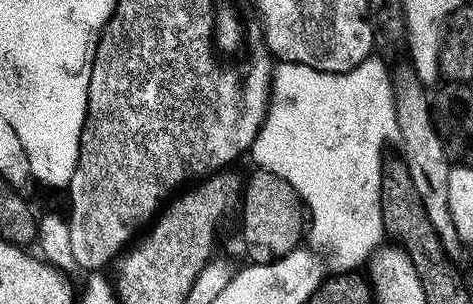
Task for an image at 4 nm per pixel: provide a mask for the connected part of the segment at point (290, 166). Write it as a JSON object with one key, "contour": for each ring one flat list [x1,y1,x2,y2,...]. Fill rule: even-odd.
{"contour":[[370,55,367,59,363,59,363,63,359,63,354,69,351,71,347,71,346,73,324,73,323,71,319,71,318,69,312,69,311,67,307,67,306,65,300,65,299,63,291,63,290,61,283,61,273,66,273,84,269,87,269,110,265,112,265,118,263,119,263,123,261,124,261,130,257,135,255,135,255,143,253,144,251,150,251,158,253,157,253,161,258,170,265,170,267,172,273,172,275,175,279,177,279,179,283,179,287,184,294,189,298,198,307,206,309,204,309,213,307,209,307,217,309,217,313,222,309,225,309,241,308,244,312,246,314,250,323,258,324,264,326,266,330,265,330,270,333,273,351,273,357,270,360,270,362,266,366,264,366,261,369,258,369,254,373,252,374,249,377,248,378,245,382,244,383,241,383,230,381,227,381,167,383,164,383,156,381,157,381,148,384,147,385,141,393,141,397,135,397,116,395,115,395,103,393,102,393,82,391,80,390,70,387,68,385,70,386,62,382,60,380,56]]}

